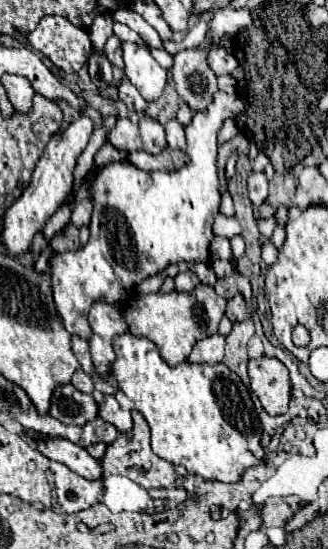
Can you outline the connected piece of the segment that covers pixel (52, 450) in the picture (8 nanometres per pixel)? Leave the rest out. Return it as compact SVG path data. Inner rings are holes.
M25 432L25 438L35 440L35 446L43 456L69 466L79 476L83 476L87 480L103 478L101 462L95 460L85 448L81 448L69 440L63 440L63 438L47 438L47 436L39 436L35 432Z

